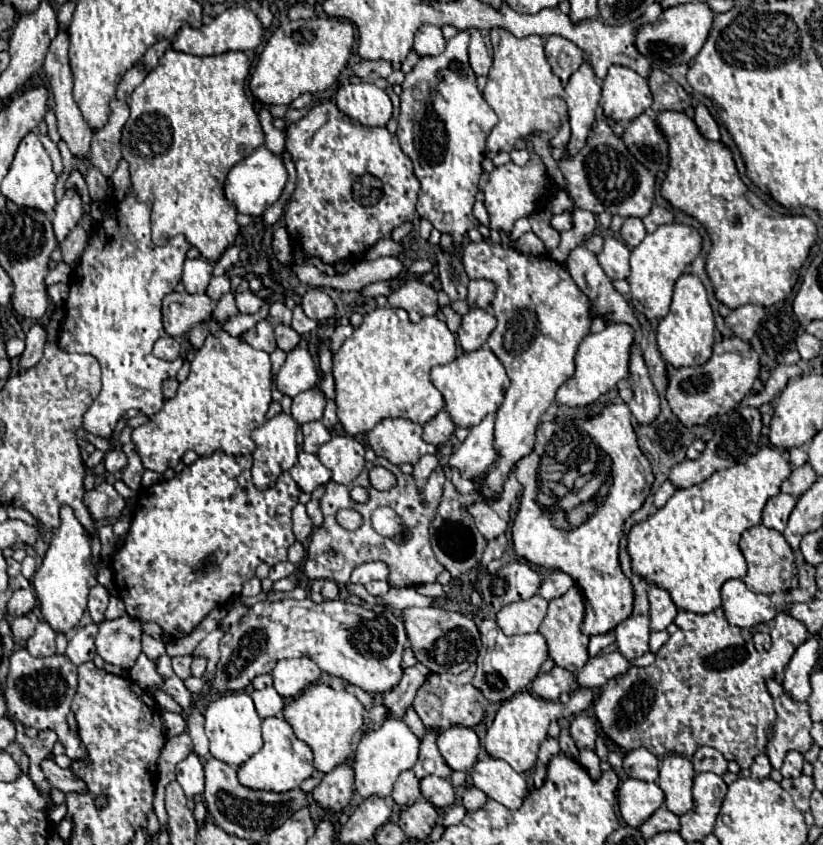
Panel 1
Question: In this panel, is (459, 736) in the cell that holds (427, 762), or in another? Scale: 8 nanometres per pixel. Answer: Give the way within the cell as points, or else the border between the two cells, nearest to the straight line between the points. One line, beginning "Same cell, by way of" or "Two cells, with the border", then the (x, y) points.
Two cells, with the border (438, 733), (436, 743), (438, 744), (439, 754), (442, 756), (444, 763), (446, 763), (446, 765), (450, 767), (450, 769), (453, 769), (453, 771)

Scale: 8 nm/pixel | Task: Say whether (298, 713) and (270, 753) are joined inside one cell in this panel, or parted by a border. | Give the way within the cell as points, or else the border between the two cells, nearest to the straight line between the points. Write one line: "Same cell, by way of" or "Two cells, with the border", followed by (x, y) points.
Two cells, with the border (282, 716), (284, 721), (290, 724), (296, 737), (306, 743), (312, 750), (312, 755), (314, 756), (313, 766), (315, 769)

